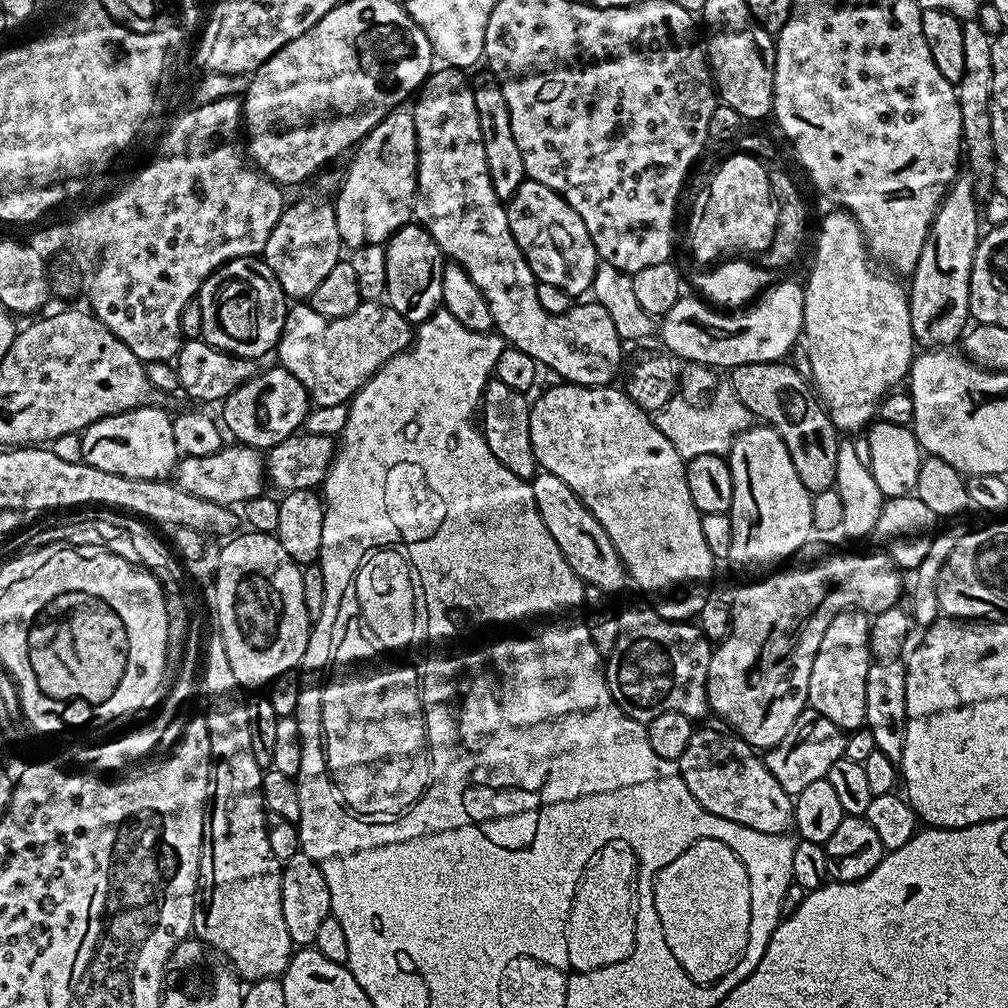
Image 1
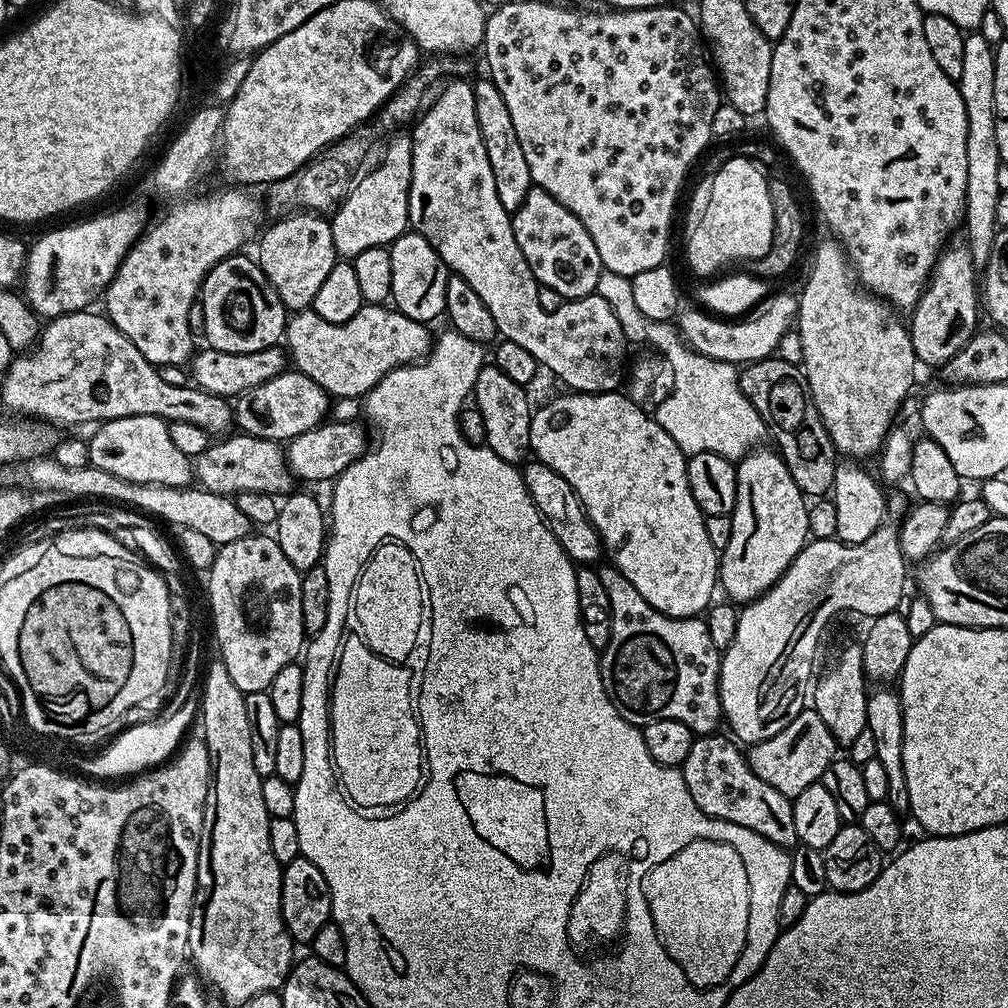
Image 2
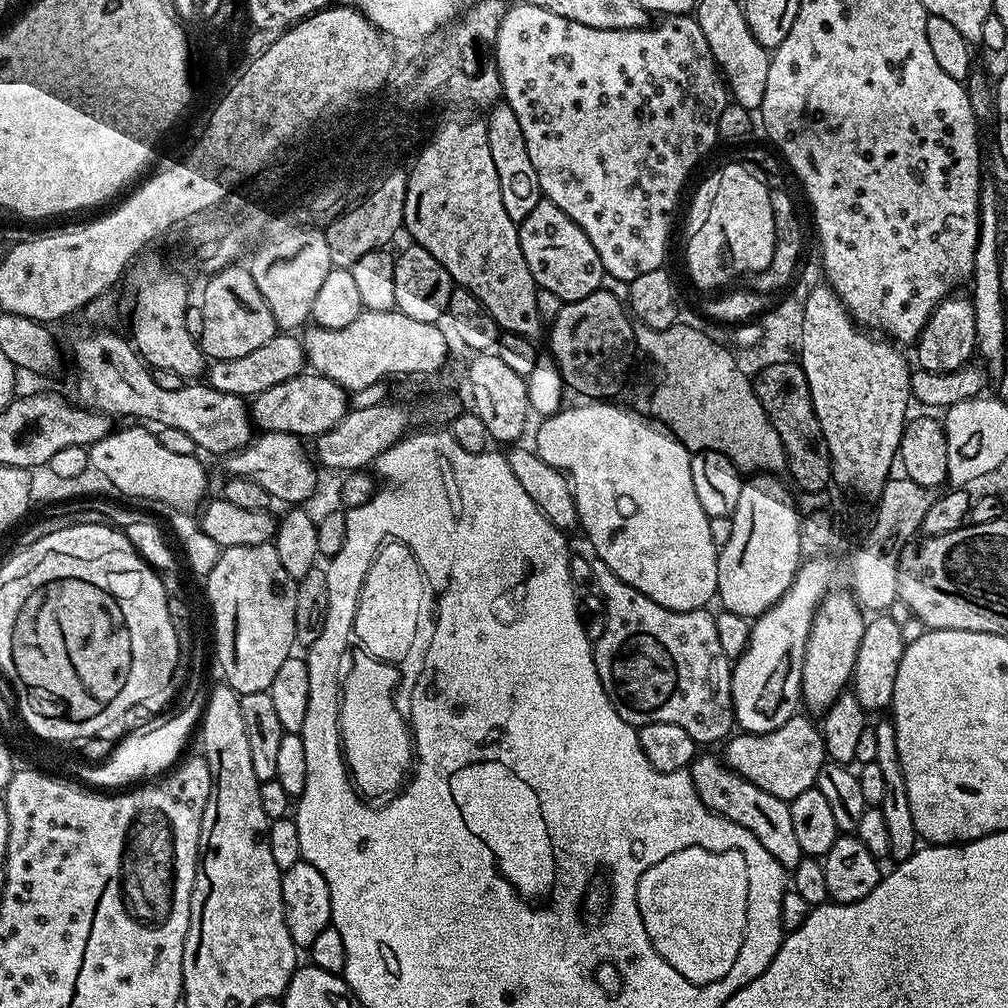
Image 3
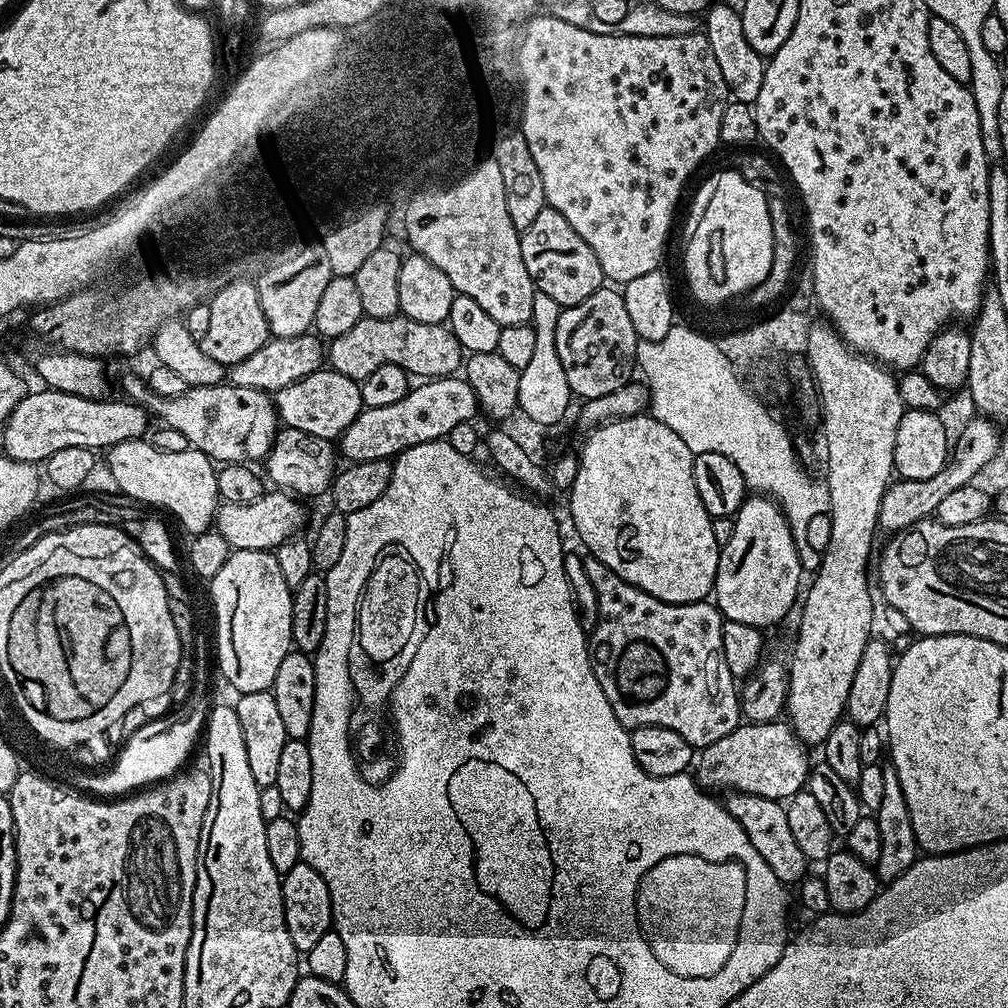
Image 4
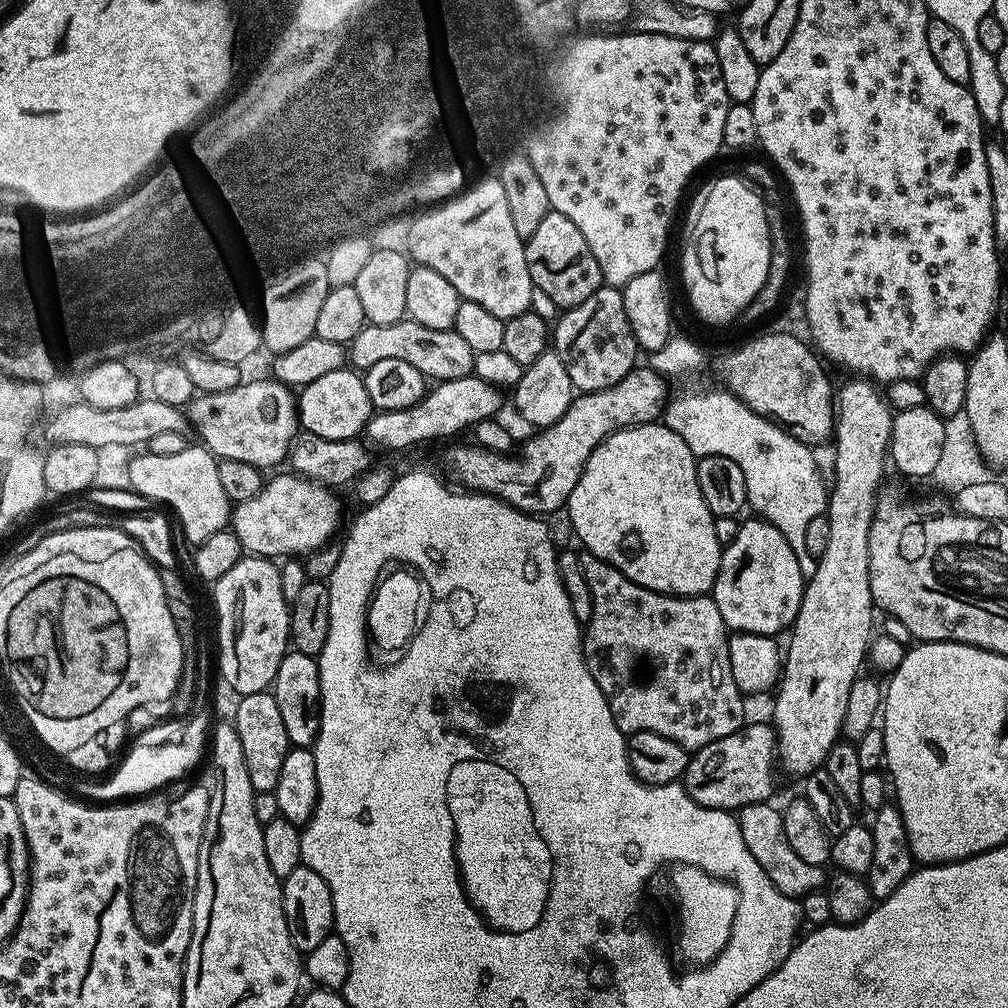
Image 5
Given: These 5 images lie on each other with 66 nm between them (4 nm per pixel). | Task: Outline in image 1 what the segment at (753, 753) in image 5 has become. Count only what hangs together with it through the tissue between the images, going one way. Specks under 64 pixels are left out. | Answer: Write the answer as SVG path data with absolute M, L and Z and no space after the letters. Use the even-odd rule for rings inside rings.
M806 707L798 714L789 733L777 745L767 749L763 761L770 774L778 778L778 786L782 786L788 796L795 798L802 794L802 790L806 790L806 786L825 779L834 762L844 759L847 741L848 737L843 728L834 726L834 722L818 714L818 710Z

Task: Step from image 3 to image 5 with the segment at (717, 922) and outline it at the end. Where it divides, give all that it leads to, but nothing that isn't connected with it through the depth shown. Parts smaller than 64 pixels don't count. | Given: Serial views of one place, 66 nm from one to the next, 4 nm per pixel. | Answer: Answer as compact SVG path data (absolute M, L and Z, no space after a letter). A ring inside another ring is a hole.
M660 860L656 868L648 868L648 876L640 880L640 892L636 892L636 932L648 936L648 944L660 952L664 968L684 980L684 976L696 976L696 972L708 972L732 944L732 932L736 932L736 916L740 916L740 904L744 904L744 888L736 876L724 876L724 872L712 872L704 864L692 864L692 860ZM660 928L668 933L664 940Z

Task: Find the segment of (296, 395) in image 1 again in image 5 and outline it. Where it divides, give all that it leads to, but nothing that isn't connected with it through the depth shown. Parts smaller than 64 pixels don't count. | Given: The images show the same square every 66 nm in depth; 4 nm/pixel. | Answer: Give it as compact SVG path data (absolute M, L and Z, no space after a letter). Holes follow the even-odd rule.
M348 366L330 370L330 374L317 378L299 389L296 401L299 427L310 434L318 434L318 438L331 440L357 439L368 425L368 419L372 417L373 411L363 375Z

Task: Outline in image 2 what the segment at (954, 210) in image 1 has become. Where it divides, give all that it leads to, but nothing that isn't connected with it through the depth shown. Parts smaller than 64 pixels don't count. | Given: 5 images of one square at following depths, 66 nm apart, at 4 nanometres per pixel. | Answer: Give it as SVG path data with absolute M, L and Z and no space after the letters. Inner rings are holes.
M964 244L949 245L936 260L928 285L911 311L912 318L908 320L911 345L914 346L917 361L921 365L943 367L976 334L978 314L978 272L974 269L971 252Z

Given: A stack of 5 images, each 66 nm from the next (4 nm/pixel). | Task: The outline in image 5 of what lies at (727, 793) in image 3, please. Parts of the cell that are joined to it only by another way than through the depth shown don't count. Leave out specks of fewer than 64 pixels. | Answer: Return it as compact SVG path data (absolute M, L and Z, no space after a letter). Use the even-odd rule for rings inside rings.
M765 802L762 804L751 804L745 808L739 809L738 819L740 829L742 830L742 842L746 842L750 854L754 854L758 866L762 866L762 870L766 870L766 878L770 878L770 882L774 882L774 886L778 886L778 890L782 894L793 898L803 898L809 896L810 893L823 889L826 884L826 872L821 865L811 864L810 862L802 862L802 858L798 858L798 854L794 854L790 842L786 842L786 826L784 818L779 807L775 808L775 803Z

